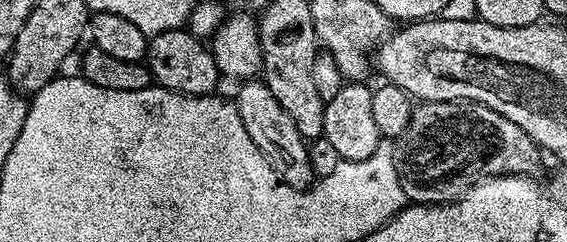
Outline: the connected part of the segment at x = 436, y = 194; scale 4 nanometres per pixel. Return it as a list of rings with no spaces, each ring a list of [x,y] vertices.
[[[455,101],[418,102],[413,109],[407,129],[398,135],[393,147],[393,160],[397,180],[406,200],[415,203],[452,203],[474,183],[492,179],[499,175],[529,175],[541,163],[542,152],[530,135],[523,133],[515,121],[507,121],[482,103]]]

